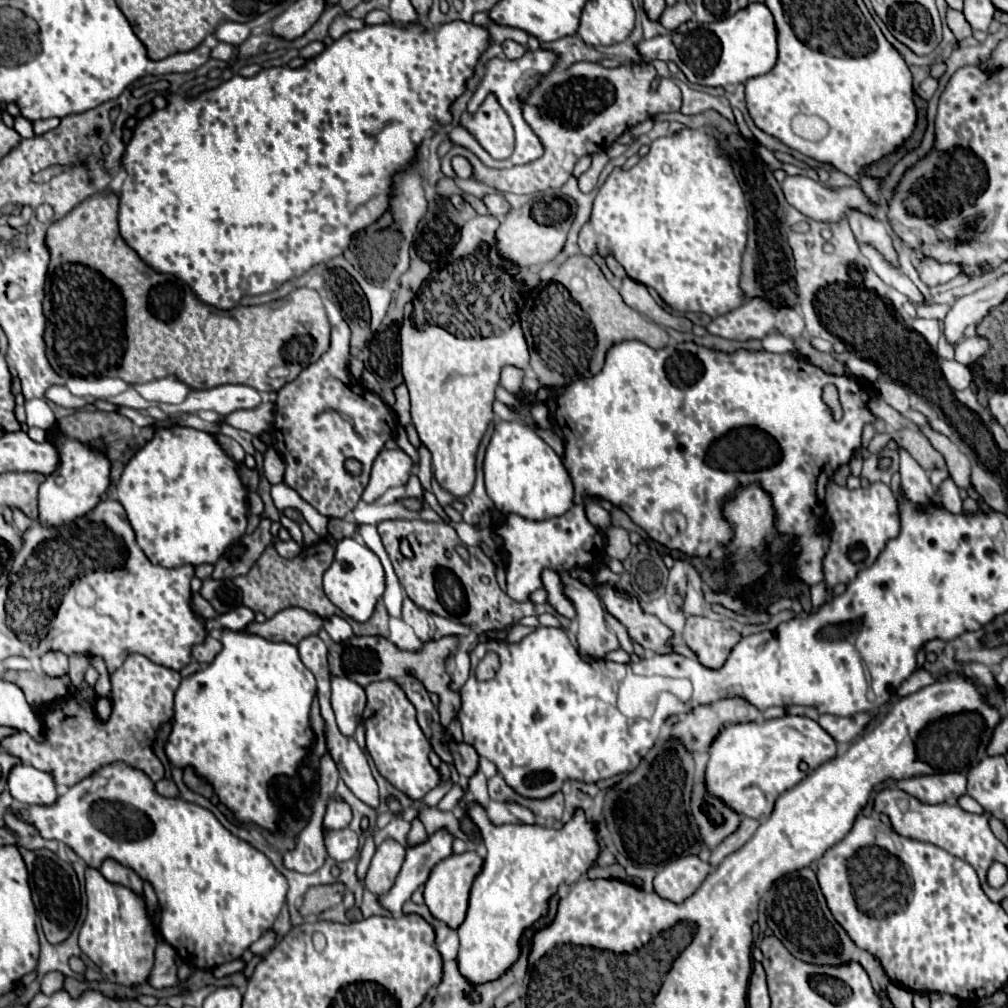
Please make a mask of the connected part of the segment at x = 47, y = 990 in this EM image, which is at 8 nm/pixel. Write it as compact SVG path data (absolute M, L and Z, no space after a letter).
M48 972L42 978L42 994L54 994L62 990L62 982L64 982L64 976L60 972Z

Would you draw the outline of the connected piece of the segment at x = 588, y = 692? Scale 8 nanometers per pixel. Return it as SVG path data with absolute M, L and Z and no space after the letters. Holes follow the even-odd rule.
M538 626L518 644L508 644L504 640L482 642L470 652L470 660L472 672L460 688L462 708L458 714L464 742L474 746L480 756L494 762L506 784L522 796L546 798L558 792L566 778L598 782L622 772L632 772L658 738L658 732L650 732L650 720L626 718L618 710L616 664L610 660L582 658L562 628ZM486 652L496 652L500 656L500 670L492 680L480 682L476 678L476 664Z

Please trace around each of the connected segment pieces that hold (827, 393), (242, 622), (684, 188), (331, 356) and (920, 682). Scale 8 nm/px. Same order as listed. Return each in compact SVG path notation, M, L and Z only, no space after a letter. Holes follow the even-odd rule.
M827 385L822 395L824 402L831 408L835 420L840 420L843 411L839 402L838 392L834 385Z
M240 606L240 608L234 608L218 618L212 618L212 620L206 620L206 630L212 630L212 628L228 628L228 630L234 630L234 632L242 632L246 628L246 624L250 624L254 620L254 612L246 606Z
M684 128L674 136L654 140L650 154L640 158L634 168L612 170L596 196L590 222L584 224L578 244L586 256L594 250L604 256L610 250L632 280L654 288L672 310L702 312L716 318L748 300L738 286L746 230L744 192L730 164L716 154L714 142L706 132Z
M342 322L334 326L330 348L318 362L310 364L294 382L278 390L272 428L272 444L286 462L284 484L294 488L320 514L330 518L344 518L354 510L368 484L372 462L396 426L396 416L390 406L352 378L348 370L348 342L348 324ZM346 458L362 462L364 472L358 478L352 478L344 470Z
M918 668L908 680L902 682L902 686L898 688L896 696L908 696L912 692L918 692L918 688L924 688L926 684L934 684L934 680L940 680L938 676L932 676L928 670L924 668Z

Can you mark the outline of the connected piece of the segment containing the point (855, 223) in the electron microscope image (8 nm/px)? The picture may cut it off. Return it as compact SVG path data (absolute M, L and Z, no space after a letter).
M850 212L848 222L850 222L850 228L858 242L872 244L876 250L880 250L884 254L886 260L890 260L892 264L898 264L888 228L882 220L874 218L874 216L866 216L864 212Z

